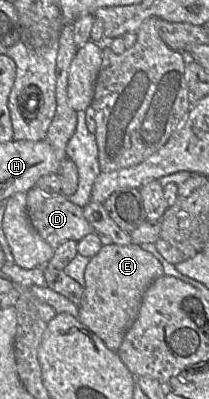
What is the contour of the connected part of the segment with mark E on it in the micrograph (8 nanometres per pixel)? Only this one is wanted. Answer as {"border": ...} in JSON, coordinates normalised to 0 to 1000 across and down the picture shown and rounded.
{"border":[[[670,614],[493,617],[431,647],[402,682],[402,742],[368,799],[455,835],[536,880],[569,875],[589,847],[651,802],[684,739],[718,712],[785,692],[775,662]]]}

